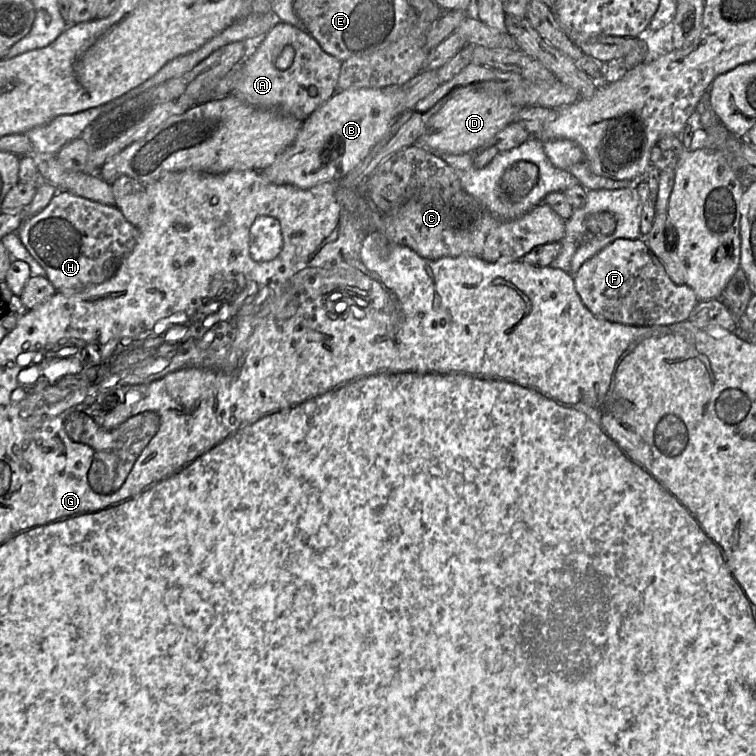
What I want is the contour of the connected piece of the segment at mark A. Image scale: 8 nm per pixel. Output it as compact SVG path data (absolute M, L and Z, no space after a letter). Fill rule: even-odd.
M279 21L264 37L247 39L245 42L246 58L241 65L241 76L230 95L249 105L278 109L304 121L336 93L341 62L324 52L303 28ZM286 46L294 49L294 59L289 68L279 70L275 62Z

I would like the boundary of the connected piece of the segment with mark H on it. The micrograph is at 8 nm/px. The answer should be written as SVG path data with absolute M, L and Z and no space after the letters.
M58 191L38 214L26 219L16 232L35 261L45 270L46 278L57 292L83 291L111 278L124 259L133 251L139 230L116 206L109 206L81 196Z

